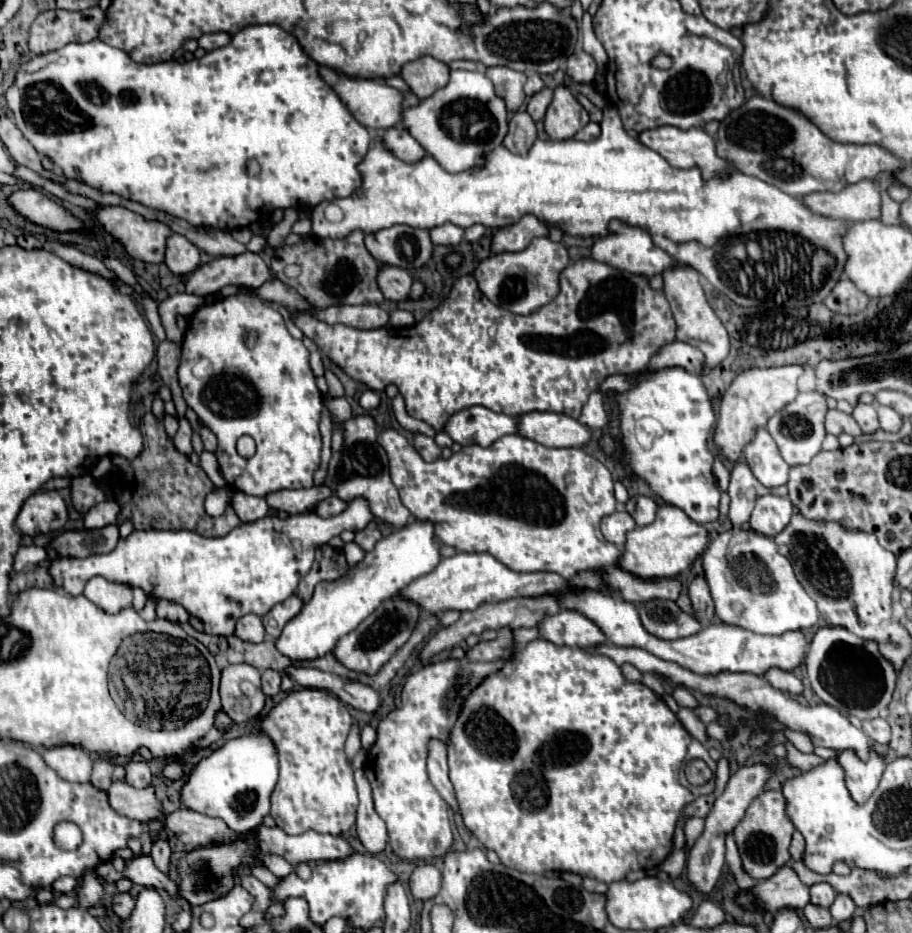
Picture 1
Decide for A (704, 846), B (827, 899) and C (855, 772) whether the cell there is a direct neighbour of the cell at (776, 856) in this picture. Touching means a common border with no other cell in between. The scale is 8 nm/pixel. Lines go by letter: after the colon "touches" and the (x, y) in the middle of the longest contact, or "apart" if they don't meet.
A: touches (745, 811)
B: apart
C: apart

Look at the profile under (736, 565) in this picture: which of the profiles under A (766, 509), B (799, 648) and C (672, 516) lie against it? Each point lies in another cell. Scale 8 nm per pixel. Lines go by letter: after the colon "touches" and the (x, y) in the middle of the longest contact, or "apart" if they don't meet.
A: touches (759, 532)
B: touches (756, 632)
C: touches (706, 546)

